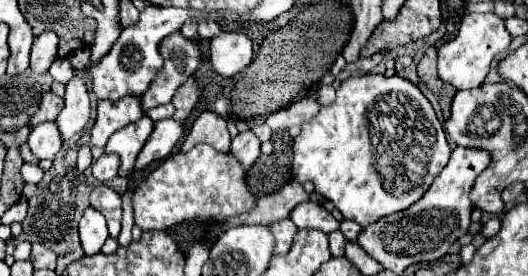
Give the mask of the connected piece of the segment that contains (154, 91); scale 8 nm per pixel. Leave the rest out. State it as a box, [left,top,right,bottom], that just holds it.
[142,32,202,112]

